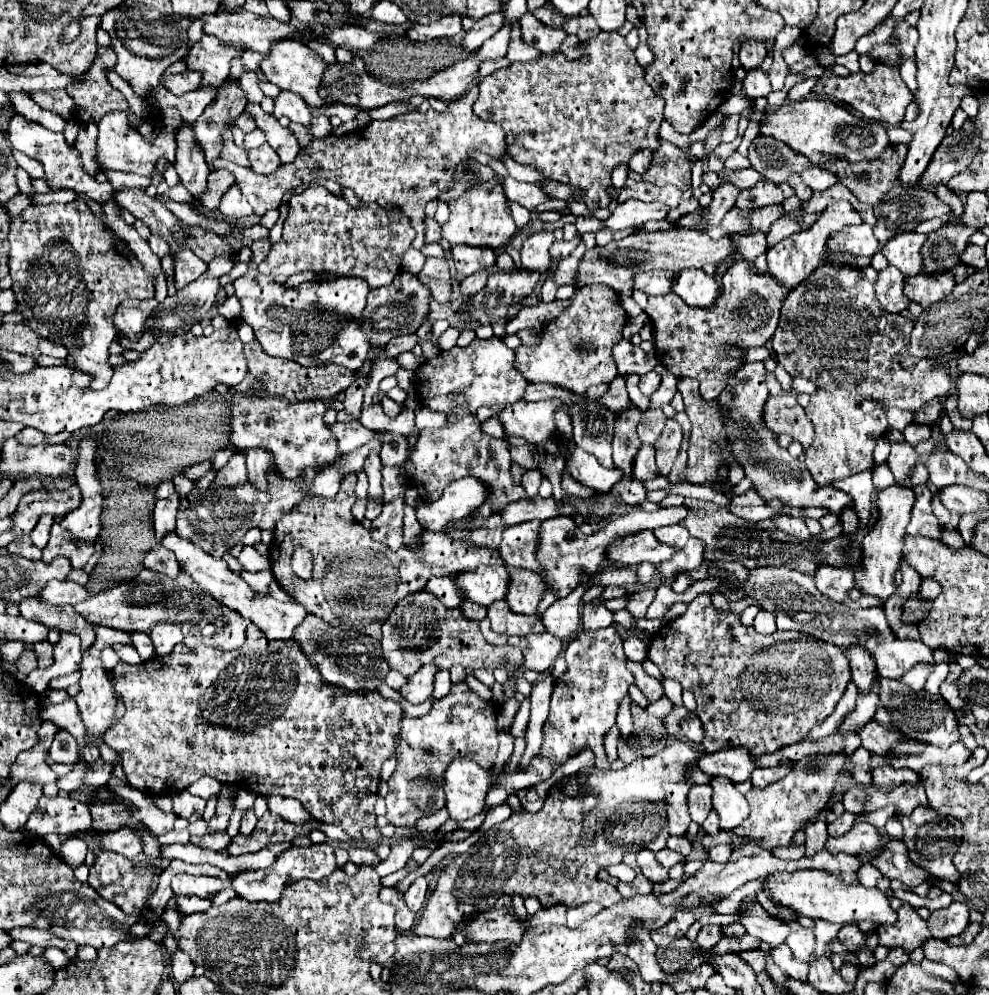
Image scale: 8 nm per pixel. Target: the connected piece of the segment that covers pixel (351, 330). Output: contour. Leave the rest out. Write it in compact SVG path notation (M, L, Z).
M269 236L253 242L253 260L249 262L249 272L233 282L235 296L241 302L241 320L253 328L255 338L269 356L295 360L307 368L333 362L359 372L371 350L369 336L361 330L361 312L367 300L365 280L341 276L341 280L333 278L285 286L275 282L271 276L261 276L257 272L257 264L269 248Z

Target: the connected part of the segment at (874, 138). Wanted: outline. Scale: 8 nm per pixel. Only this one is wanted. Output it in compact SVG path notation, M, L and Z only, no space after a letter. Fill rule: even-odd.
M805 98L799 102L787 102L785 106L779 106L775 112L767 114L763 118L763 124L759 126L761 136L771 136L781 142L785 142L795 152L805 154L811 162L833 162L837 158L845 160L873 160L879 158L879 154L889 146L887 132L877 122L867 122L845 108L821 100L821 98Z

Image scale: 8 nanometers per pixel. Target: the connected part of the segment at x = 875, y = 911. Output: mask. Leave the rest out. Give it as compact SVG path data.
M797 870L793 874L777 872L763 880L763 890L769 894L769 898L793 908L795 912L801 912L809 918L823 918L827 922L847 924L847 922L861 922L871 920L877 924L897 922L897 912L891 908L889 898L879 888L867 888L859 880L853 884L845 884L845 880L825 872L825 870Z

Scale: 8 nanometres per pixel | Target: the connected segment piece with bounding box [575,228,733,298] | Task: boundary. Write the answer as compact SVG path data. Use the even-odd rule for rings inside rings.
M691 228L679 230L655 230L655 232L635 232L623 240L609 242L607 246L591 248L585 252L583 260L579 262L575 286L589 286L589 284L605 284L611 286L621 298L629 298L633 292L633 276L639 272L649 270L669 270L676 273L685 268L703 268L705 264L717 264L719 260L727 258L733 252L731 238L723 236L719 240L709 238L707 234L695 232Z

